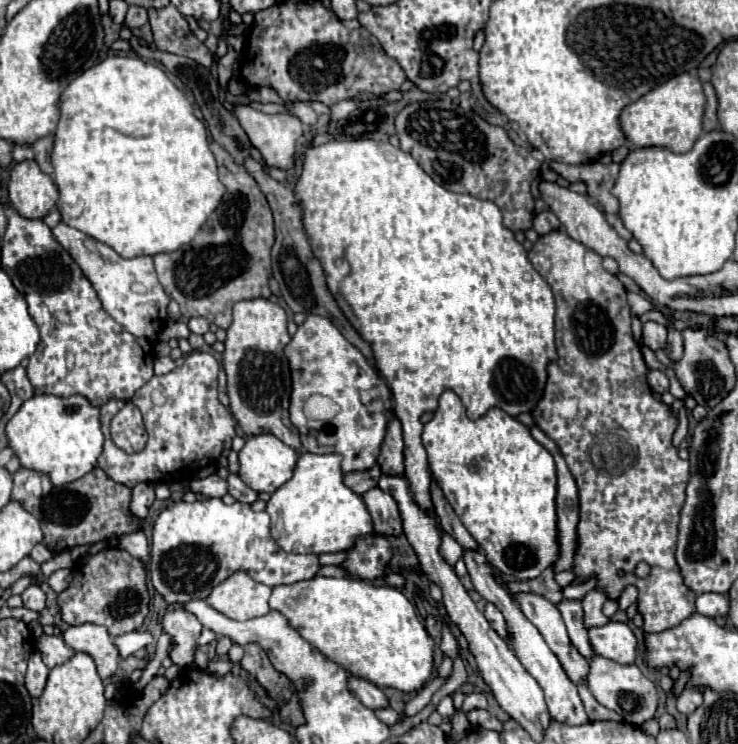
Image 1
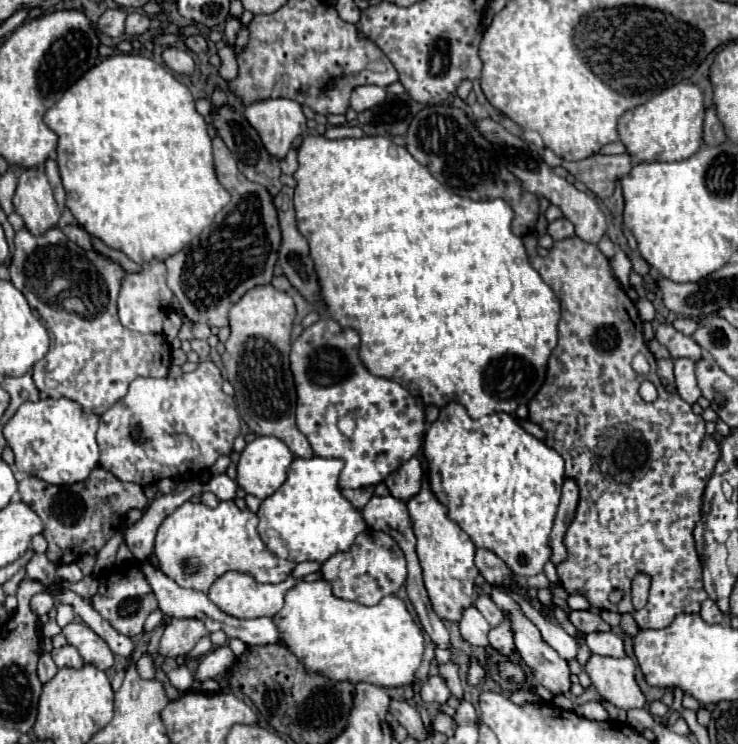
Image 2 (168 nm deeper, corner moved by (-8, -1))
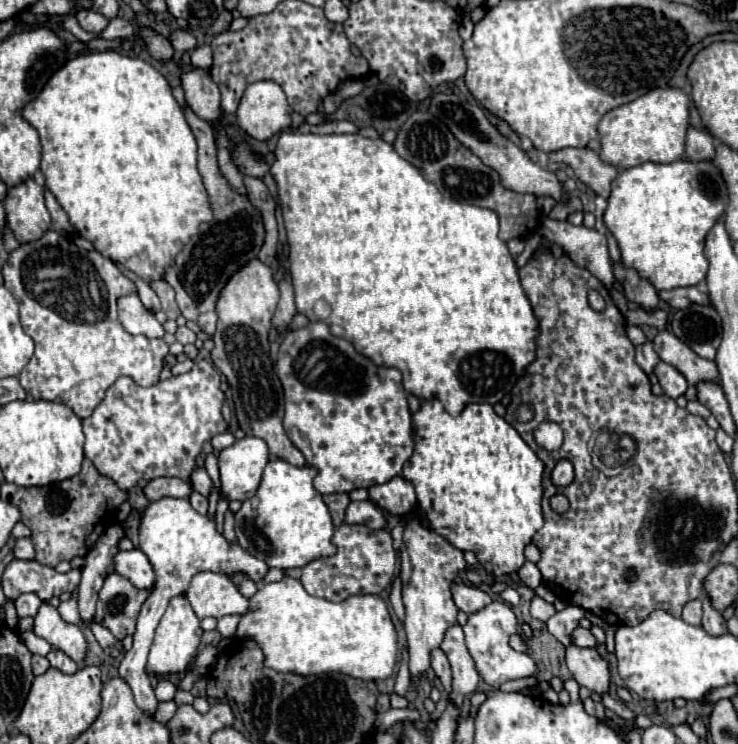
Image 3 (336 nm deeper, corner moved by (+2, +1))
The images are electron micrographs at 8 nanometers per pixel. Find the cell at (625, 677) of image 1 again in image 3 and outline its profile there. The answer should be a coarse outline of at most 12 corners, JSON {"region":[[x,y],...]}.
{"region":[[566,647],[572,677],[594,693],[610,685],[608,663],[596,649]]}

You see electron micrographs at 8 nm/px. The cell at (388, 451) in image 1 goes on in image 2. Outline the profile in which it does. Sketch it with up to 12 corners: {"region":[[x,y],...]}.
{"region":[[418,459],[402,463],[384,483],[390,495],[408,501],[420,491]]}

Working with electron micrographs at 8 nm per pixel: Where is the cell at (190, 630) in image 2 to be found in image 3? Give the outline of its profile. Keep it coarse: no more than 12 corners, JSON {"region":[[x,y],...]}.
{"region":[[184,595],[170,599],[146,671],[186,671],[200,647],[200,619]]}

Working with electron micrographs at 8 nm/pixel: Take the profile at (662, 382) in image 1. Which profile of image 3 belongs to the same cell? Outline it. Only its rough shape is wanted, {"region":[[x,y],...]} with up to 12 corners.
{"region":[[652,341],[636,347],[636,363],[652,373],[658,361]]}

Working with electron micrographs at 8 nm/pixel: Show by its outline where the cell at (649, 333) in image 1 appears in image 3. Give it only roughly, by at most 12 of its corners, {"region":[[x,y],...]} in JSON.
{"region":[[674,333],[654,339],[658,357],[690,385],[718,383],[714,361],[696,355]]}

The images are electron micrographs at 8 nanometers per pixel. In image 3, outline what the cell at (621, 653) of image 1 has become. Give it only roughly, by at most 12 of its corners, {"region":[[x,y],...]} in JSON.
{"region":[[576,627],[570,639],[578,647],[596,647],[594,635]]}

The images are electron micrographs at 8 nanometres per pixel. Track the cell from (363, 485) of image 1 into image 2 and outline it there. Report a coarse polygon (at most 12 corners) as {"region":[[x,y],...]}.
{"region":[[374,485],[342,489],[342,495],[362,509],[374,495]]}

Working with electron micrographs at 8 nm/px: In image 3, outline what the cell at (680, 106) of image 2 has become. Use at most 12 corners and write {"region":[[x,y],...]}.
{"region":[[660,87],[608,111],[600,157],[616,169],[684,155],[688,95]]}

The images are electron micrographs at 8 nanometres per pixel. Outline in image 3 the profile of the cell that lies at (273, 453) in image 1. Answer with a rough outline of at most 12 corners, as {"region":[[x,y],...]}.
{"region":[[258,437],[218,453],[222,493],[246,501],[270,461]]}

